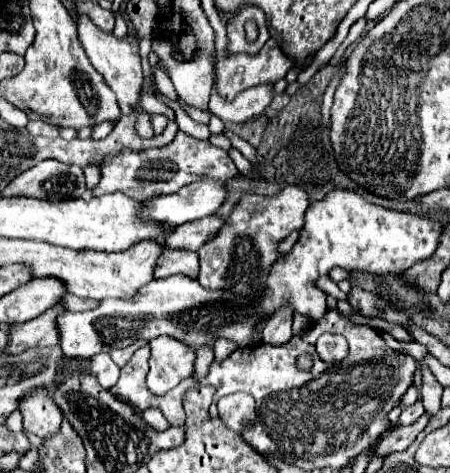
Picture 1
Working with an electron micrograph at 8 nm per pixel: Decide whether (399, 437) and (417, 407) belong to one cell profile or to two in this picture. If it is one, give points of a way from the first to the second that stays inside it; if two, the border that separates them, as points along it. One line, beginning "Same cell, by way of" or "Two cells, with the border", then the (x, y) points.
Two cells, with the border (398, 426), (413, 424), (426, 412)

